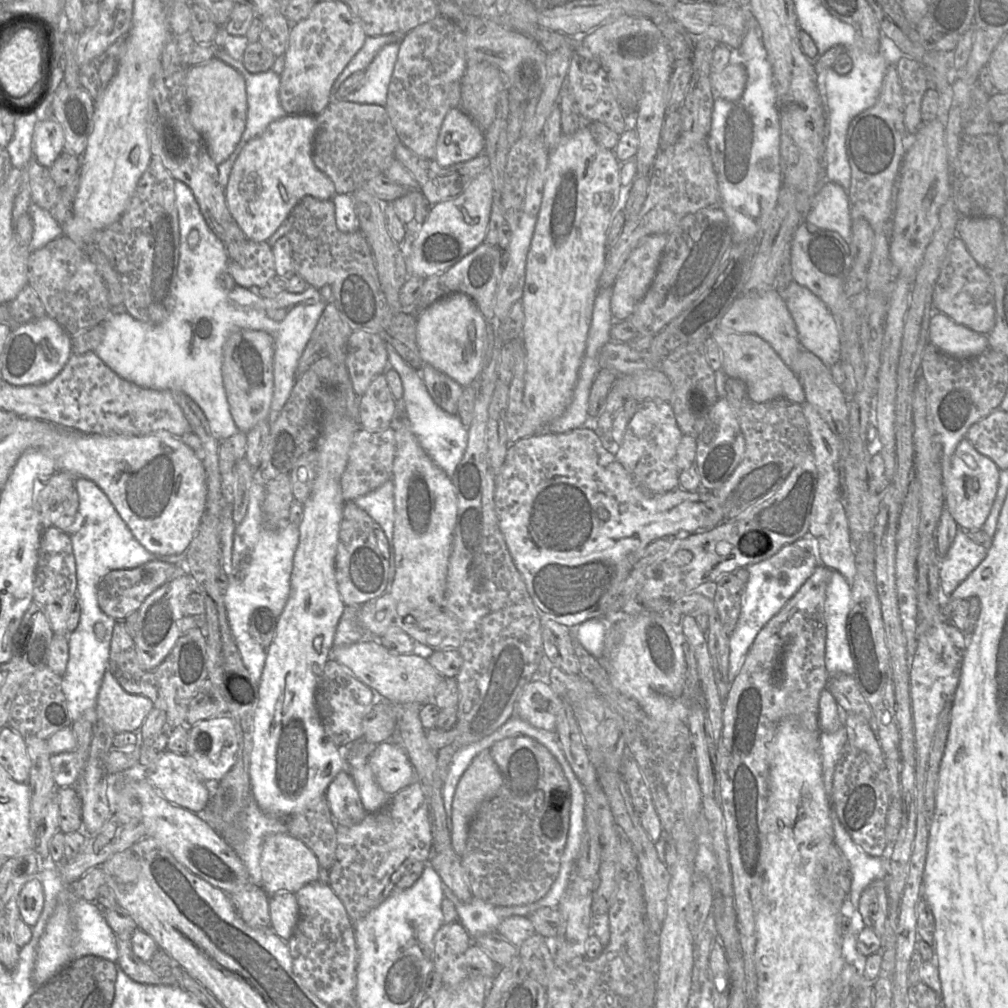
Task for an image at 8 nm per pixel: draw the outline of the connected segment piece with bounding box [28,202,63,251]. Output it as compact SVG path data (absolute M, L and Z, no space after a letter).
M32 202L29 214L33 221L33 237L29 251L38 250L63 235L62 226L49 211Z

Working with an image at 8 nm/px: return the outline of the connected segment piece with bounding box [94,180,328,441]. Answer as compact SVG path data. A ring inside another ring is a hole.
M175 180L174 190L180 229L180 253L174 279L172 310L163 323L151 325L133 318L125 310L113 309L102 322L104 335L94 352L112 371L131 383L155 390L181 392L189 396L202 410L213 436L224 441L238 432L230 413L222 379L223 346L229 334L234 329L248 329L264 331L273 337L273 397L268 417L277 418L296 382L295 373L299 359L328 303L321 297L319 290L312 286L302 293L286 291L272 299L255 295L248 288L238 285L229 292L222 290L217 277L221 272L228 271L230 261L224 242L206 223L191 189L182 181ZM192 230L197 230L200 236L199 244L194 249L188 245L188 235Z

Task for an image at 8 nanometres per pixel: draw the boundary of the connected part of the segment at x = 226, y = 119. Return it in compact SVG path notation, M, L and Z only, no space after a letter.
M213 58L187 67L185 91L190 121L203 137L210 157L218 166L235 150L245 129L247 96L244 78L233 67Z

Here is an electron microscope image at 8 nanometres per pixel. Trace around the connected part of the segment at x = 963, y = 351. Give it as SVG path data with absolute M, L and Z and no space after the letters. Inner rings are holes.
M940 312L931 317L929 343L955 358L977 356L990 348L986 335L960 325Z

